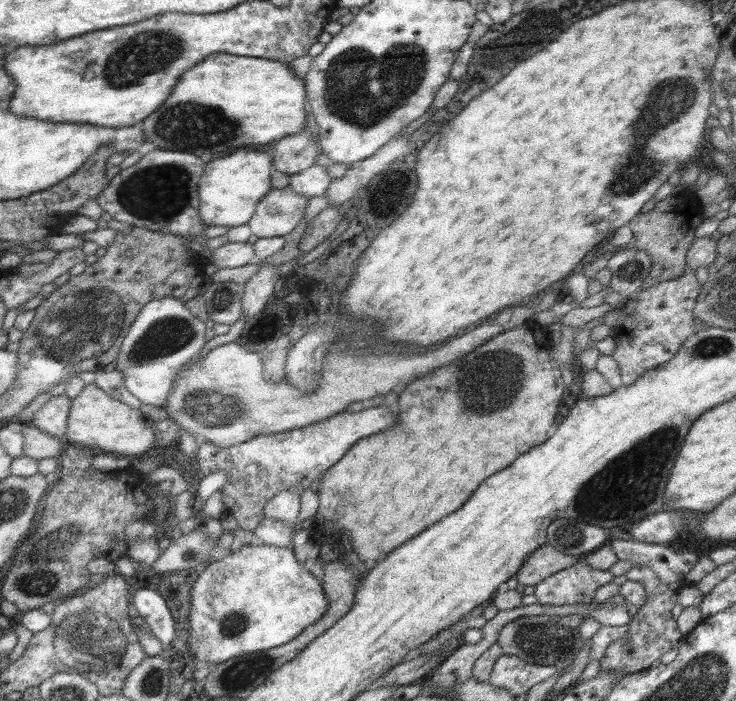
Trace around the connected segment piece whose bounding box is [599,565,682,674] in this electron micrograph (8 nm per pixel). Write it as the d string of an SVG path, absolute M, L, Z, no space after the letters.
M633 565L625 575L629 581L640 583L646 592L645 602L630 618L625 634L609 643L603 656L600 658L600 670L610 673L633 673L649 668L655 660L659 660L665 652L678 648L678 642L682 636L675 625L671 610L676 603L676 591L671 590L665 584L657 580L653 570L647 566Z

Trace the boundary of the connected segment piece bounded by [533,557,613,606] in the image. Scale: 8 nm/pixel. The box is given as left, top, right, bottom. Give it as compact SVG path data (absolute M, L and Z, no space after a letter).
M579 557L575 564L547 576L534 585L533 595L539 604L561 606L590 602L595 591L611 581L608 570L595 570Z

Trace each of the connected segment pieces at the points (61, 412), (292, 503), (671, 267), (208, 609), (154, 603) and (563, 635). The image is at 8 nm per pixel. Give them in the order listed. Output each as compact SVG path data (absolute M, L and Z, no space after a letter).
M64 394L52 396L33 414L31 424L55 439L64 439L70 404L71 399Z
M296 486L277 493L263 506L263 515L265 518L280 520L291 530L294 528L294 524L298 522L300 493L301 489L297 489Z
M678 188L664 199L657 201L653 210L648 213L637 213L628 223L632 231L634 247L647 254L651 261L648 275L643 279L640 288L671 280L684 273L686 253L695 236L695 227L703 219L701 204L695 194Z
M257 542L241 544L222 559L208 561L189 589L189 600L188 651L195 662L203 660L210 667L234 656L267 650L293 640L305 627L319 620L327 608L322 583L303 568L291 548Z
M133 588L131 603L138 616L151 629L153 636L163 644L169 644L175 638L174 620L169 607L154 589Z
M583 613L573 615L541 615L523 616L509 621L500 628L496 643L502 654L513 655L523 662L538 665L557 665L565 659L573 658L579 652L579 648L587 642L581 638L578 626L583 618Z

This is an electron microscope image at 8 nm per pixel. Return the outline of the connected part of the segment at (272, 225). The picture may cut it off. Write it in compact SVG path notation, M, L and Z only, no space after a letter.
M270 187L269 192L257 202L247 226L258 238L286 238L304 218L307 200L292 188Z

